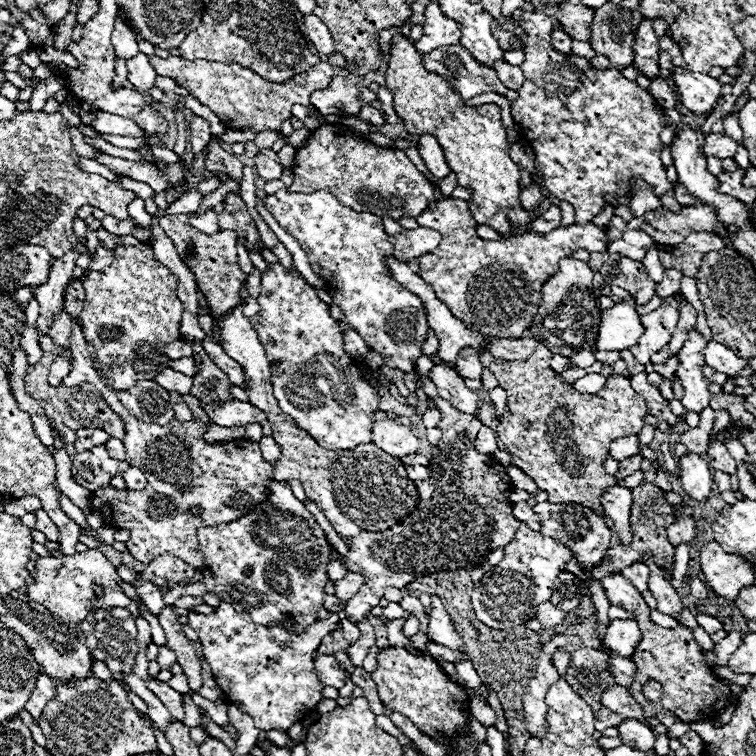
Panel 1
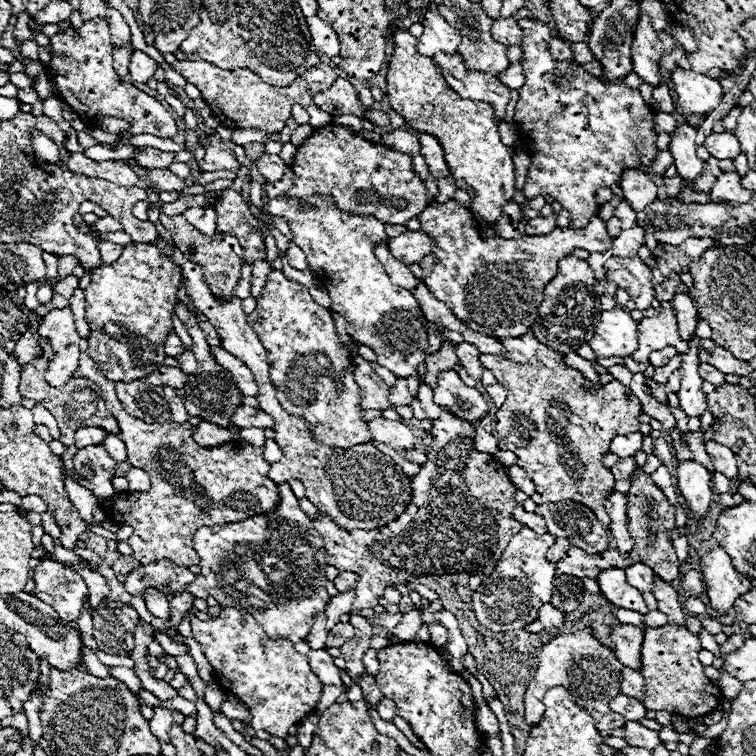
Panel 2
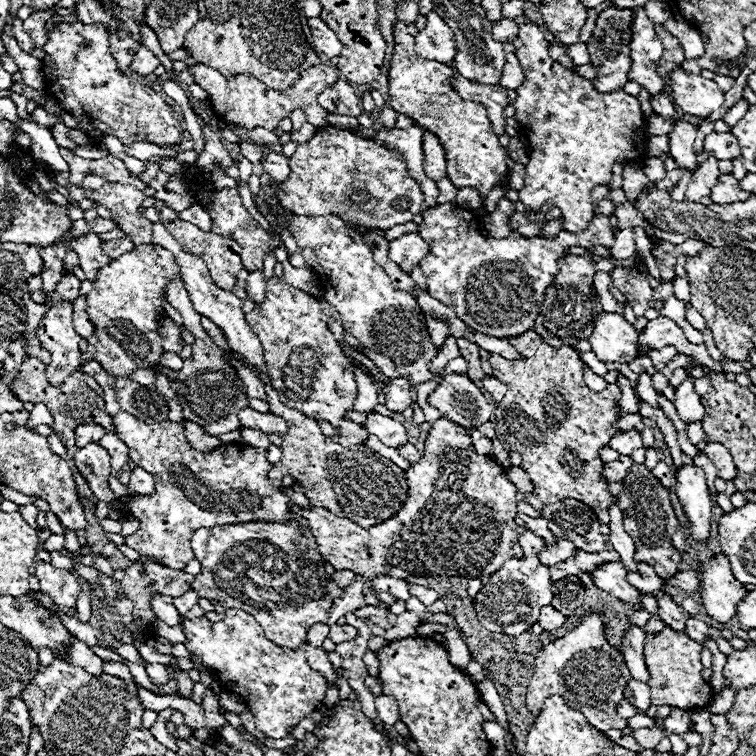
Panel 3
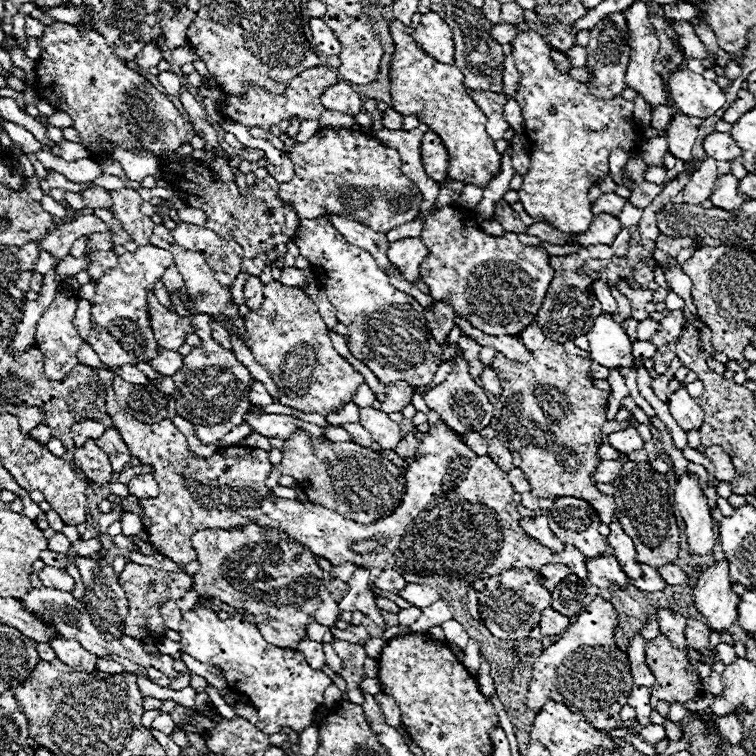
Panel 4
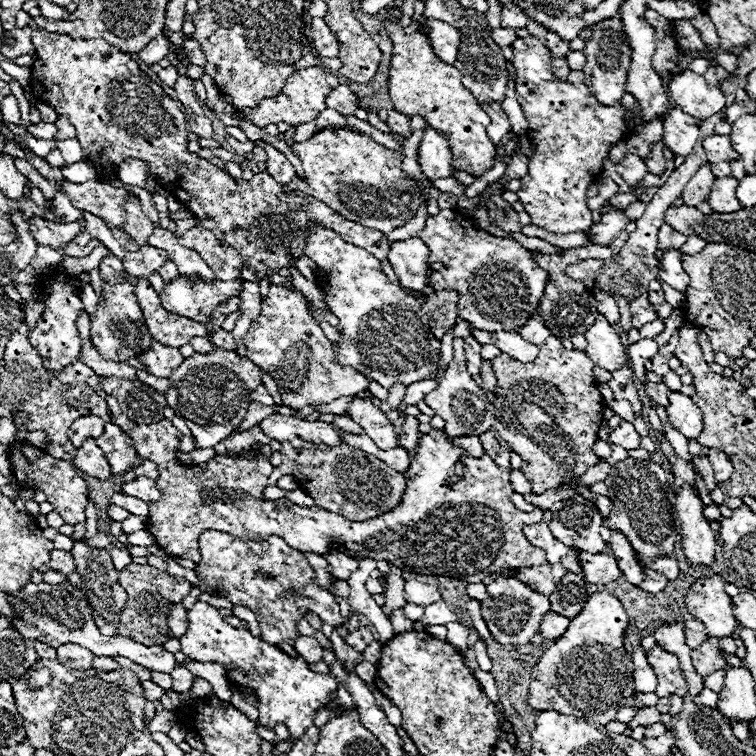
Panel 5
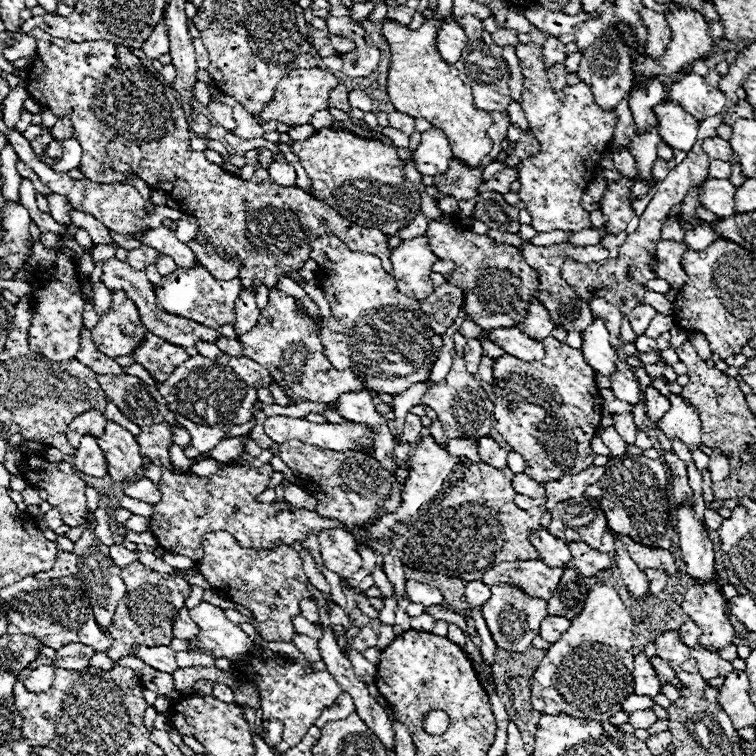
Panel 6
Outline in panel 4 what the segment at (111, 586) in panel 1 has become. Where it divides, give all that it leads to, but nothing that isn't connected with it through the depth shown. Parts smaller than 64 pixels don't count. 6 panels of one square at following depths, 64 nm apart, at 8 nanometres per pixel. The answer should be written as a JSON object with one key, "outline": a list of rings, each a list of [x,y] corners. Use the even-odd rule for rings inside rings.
{"outline":[[[44,566],[38,572],[38,576],[40,576],[42,584],[48,588],[56,588],[56,590],[64,590],[64,592],[72,592],[72,588],[74,588],[74,580],[66,570]]]}

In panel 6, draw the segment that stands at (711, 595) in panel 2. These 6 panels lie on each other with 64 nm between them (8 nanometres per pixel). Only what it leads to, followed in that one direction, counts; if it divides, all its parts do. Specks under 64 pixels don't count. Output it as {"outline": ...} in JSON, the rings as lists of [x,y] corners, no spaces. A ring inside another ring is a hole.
{"outline":[[[714,582],[690,586],[684,594],[682,610],[700,626],[702,636],[698,644],[702,644],[704,648],[720,650],[732,644],[732,640],[736,638],[732,624],[724,616],[724,598]]]}

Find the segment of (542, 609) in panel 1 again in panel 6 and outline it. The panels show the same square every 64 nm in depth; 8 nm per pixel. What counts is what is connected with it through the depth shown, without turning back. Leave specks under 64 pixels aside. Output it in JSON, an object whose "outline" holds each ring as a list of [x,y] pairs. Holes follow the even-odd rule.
{"outline":[[[546,616],[546,620],[542,620],[540,626],[540,636],[542,640],[554,644],[556,640],[560,640],[560,636],[570,628],[570,620],[562,618],[562,616]]]}

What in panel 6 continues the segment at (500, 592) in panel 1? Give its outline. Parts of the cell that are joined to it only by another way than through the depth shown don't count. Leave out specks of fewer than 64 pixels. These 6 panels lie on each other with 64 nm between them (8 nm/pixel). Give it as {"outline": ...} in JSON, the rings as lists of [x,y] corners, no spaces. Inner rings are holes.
{"outline":[[[508,584],[494,586],[490,590],[492,596],[482,604],[482,614],[496,646],[508,652],[526,652],[532,646],[532,640],[538,636],[540,622],[548,616],[546,600],[530,598],[524,592],[520,592],[516,586],[508,586]]]}

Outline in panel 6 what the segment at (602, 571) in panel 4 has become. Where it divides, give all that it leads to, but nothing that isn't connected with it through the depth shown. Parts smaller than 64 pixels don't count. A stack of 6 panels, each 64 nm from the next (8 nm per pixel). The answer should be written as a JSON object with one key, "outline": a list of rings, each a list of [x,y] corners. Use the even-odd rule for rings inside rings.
{"outline":[[[582,542],[578,544],[566,544],[570,548],[570,554],[572,554],[572,564],[576,566],[578,572],[582,572],[584,576],[596,576],[598,572],[606,570],[612,566],[612,560],[608,554],[604,552],[598,552]]]}

